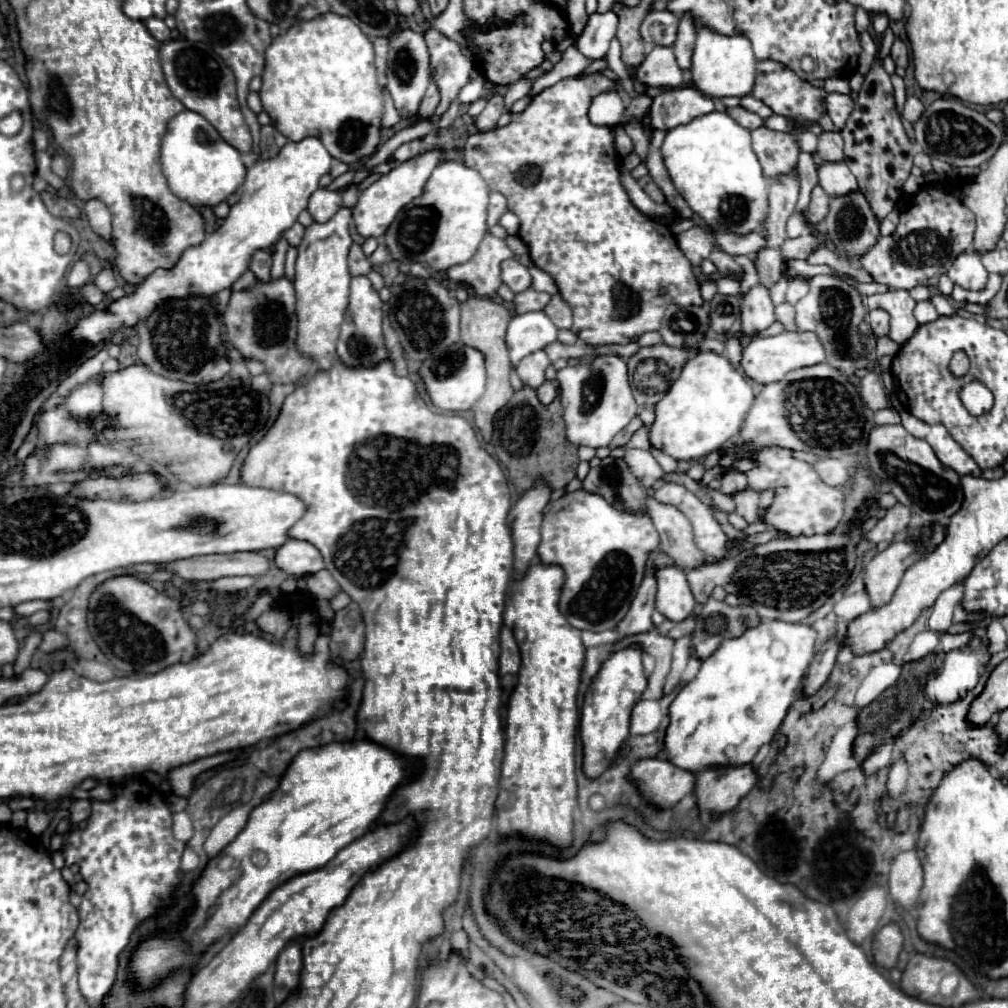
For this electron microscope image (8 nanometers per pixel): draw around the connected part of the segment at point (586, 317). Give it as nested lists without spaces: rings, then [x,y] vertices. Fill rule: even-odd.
[[[591,73],[587,75],[585,79],[577,79],[577,77],[569,77],[569,79],[563,79],[559,83],[555,83],[553,87],[541,91],[539,95],[535,95],[529,103],[529,107],[523,111],[523,113],[515,113],[511,117],[511,123],[505,125],[505,127],[499,127],[499,129],[493,129],[489,133],[477,133],[477,135],[471,135],[467,145],[465,145],[465,165],[479,171],[483,175],[483,179],[487,181],[489,189],[491,191],[499,191],[501,195],[505,195],[507,199],[507,209],[511,213],[515,213],[521,221],[519,225],[519,237],[521,241],[529,247],[529,255],[531,255],[531,261],[533,265],[537,265],[539,269],[543,269],[545,273],[549,273],[555,283],[557,283],[557,289],[561,293],[561,297],[569,303],[571,311],[573,311],[573,327],[571,331],[577,333],[579,341],[583,341],[585,345],[611,345],[611,343],[619,343],[619,345],[625,345],[625,343],[631,343],[631,341],[637,341],[643,333],[647,331],[659,331],[661,327],[661,319],[663,319],[663,313],[667,309],[667,305],[675,303],[675,305],[681,305],[681,307],[689,307],[689,305],[703,305],[703,299],[701,299],[701,293],[699,293],[699,283],[691,271],[691,263],[689,259],[679,251],[679,245],[675,243],[675,235],[669,231],[667,225],[661,225],[657,223],[655,219],[651,217],[645,217],[627,197],[625,189],[621,187],[621,181],[619,181],[619,153],[615,149],[615,141],[613,141],[613,131],[609,127],[595,127],[589,119],[587,119],[587,109],[591,105],[591,99],[607,89],[615,89],[615,83],[599,73]],[[661,289],[667,289],[667,293],[663,295]]]

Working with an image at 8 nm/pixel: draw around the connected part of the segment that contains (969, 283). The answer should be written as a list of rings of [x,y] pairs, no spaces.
[[[967,251],[955,259],[955,263],[949,269],[949,279],[969,291],[983,291],[987,285],[987,269],[983,267],[979,255]]]

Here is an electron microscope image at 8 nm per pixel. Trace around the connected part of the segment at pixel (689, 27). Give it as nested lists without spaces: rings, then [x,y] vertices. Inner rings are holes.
[[[687,13],[687,15],[683,15],[681,21],[679,21],[677,39],[675,39],[675,43],[673,43],[673,51],[675,51],[677,63],[679,63],[679,67],[683,67],[683,71],[689,71],[689,67],[691,67],[693,45],[695,45],[695,21],[693,21],[693,17]]]

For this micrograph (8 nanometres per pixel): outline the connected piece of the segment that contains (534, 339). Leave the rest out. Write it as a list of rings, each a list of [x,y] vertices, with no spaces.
[[[543,311],[515,315],[507,327],[507,349],[511,365],[517,367],[519,359],[545,349],[557,339],[557,327]]]

